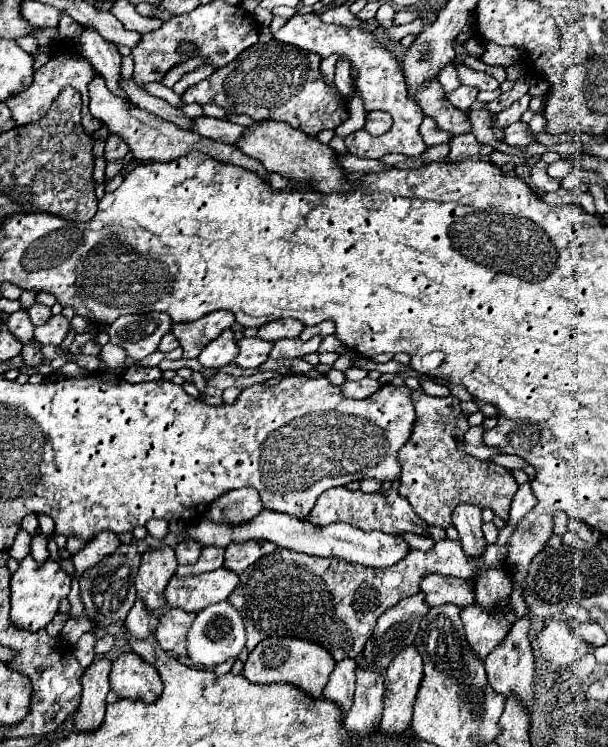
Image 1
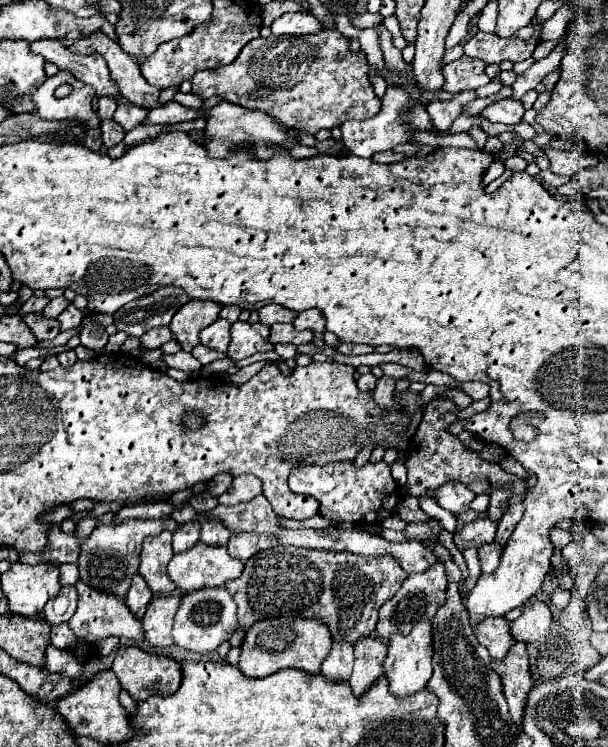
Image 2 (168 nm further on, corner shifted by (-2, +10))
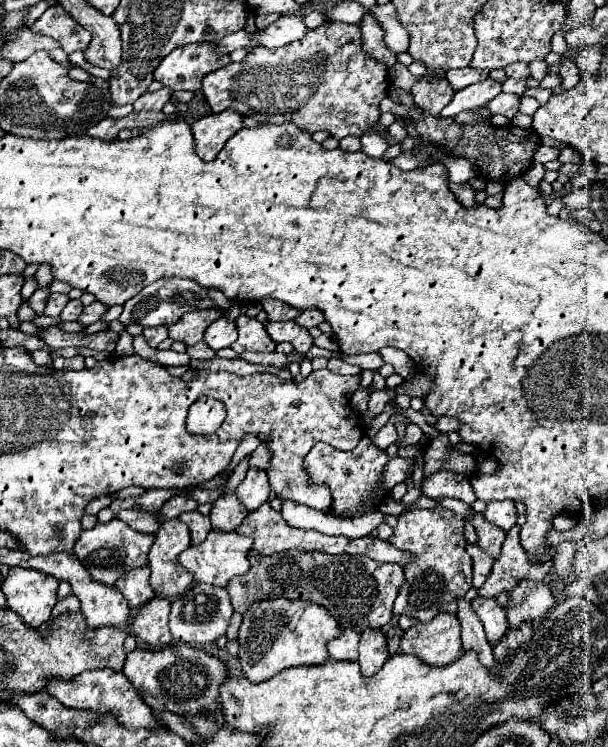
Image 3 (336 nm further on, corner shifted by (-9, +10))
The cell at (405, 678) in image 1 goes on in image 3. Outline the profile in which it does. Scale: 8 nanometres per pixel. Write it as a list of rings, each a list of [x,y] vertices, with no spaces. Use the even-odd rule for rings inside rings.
[[[440,612],[428,624],[416,624],[404,630],[398,648],[398,654],[414,654],[434,668],[454,662],[460,652],[460,622],[448,612]]]

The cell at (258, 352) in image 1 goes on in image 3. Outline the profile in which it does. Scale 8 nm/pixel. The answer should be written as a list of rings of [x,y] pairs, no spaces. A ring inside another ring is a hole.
[[[238,316],[236,318],[236,328],[238,328],[238,340],[230,346],[234,352],[274,352],[276,344],[270,340],[266,326],[258,322],[256,318],[248,316]]]

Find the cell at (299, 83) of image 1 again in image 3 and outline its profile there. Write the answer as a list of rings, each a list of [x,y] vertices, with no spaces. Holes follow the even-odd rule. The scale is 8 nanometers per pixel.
[[[324,22],[322,26],[314,28],[314,30],[308,30],[308,34],[298,40],[298,42],[290,42],[282,48],[254,48],[248,52],[248,56],[242,60],[242,62],[232,62],[224,68],[220,68],[218,72],[210,72],[204,76],[202,80],[202,92],[204,92],[204,98],[208,102],[208,106],[212,108],[212,112],[222,112],[226,108],[234,108],[236,112],[240,112],[242,116],[250,116],[258,122],[268,122],[268,124],[284,124],[284,122],[292,122],[296,124],[298,128],[306,130],[306,132],[318,132],[318,130],[326,130],[330,132],[336,140],[344,138],[344,136],[360,136],[362,134],[362,128],[370,128],[370,124],[378,124],[378,118],[380,118],[380,110],[378,110],[378,104],[380,100],[386,96],[386,90],[388,90],[388,70],[384,64],[372,60],[364,50],[362,50],[362,44],[360,44],[360,26],[358,24],[344,24],[344,22]]]

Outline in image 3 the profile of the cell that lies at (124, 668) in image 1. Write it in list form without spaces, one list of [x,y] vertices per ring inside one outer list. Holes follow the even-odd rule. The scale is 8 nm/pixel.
[[[166,646],[156,652],[134,650],[126,656],[122,672],[130,680],[130,684],[138,690],[140,698],[146,700],[146,704],[152,710],[170,710],[174,714],[200,712],[202,708],[218,708],[218,684],[226,678],[226,666],[218,658],[214,658],[202,650],[196,650],[192,646]]]

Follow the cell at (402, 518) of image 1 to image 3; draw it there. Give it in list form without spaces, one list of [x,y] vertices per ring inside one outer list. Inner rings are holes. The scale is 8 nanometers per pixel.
[[[364,436],[352,452],[340,452],[332,448],[330,444],[318,442],[308,456],[304,458],[304,468],[312,484],[324,484],[332,492],[332,510],[336,514],[350,512],[354,518],[374,512],[380,508],[380,504],[390,498],[390,492],[382,486],[382,474],[388,464],[388,454],[372,443],[368,436]]]

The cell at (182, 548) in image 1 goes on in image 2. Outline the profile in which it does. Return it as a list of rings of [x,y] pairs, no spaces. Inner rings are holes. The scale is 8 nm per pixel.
[[[197,520],[181,524],[173,534],[173,550],[179,554],[193,548],[199,540],[199,530],[201,530],[201,524]]]

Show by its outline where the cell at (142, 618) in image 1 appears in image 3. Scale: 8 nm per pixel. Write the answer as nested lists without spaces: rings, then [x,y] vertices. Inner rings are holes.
[[[142,566],[142,568],[136,568],[134,572],[128,572],[124,576],[126,578],[124,582],[118,580],[118,590],[124,594],[124,598],[128,600],[128,606],[132,610],[138,610],[150,598],[156,596],[156,592],[148,584],[148,576],[150,576],[150,568]]]

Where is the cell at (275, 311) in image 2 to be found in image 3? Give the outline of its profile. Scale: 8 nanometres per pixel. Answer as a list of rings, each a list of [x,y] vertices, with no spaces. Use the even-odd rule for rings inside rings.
[[[264,300],[262,302],[264,312],[268,314],[268,322],[278,322],[278,320],[294,320],[296,316],[302,314],[302,310],[292,308],[280,300]]]

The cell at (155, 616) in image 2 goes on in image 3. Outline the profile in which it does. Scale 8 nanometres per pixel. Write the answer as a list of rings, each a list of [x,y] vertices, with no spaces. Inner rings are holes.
[[[154,596],[146,606],[138,608],[130,622],[130,632],[138,636],[152,648],[164,648],[172,642],[168,618],[170,618],[172,602],[162,596]]]

